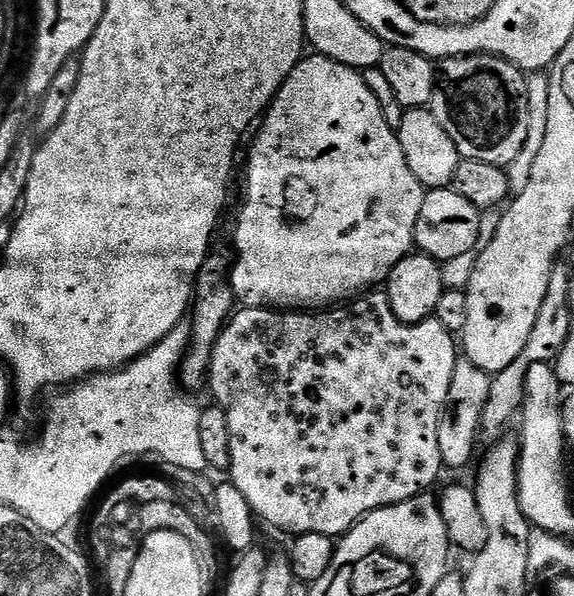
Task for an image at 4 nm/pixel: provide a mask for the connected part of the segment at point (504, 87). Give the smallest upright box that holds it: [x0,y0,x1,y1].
[430,54,528,168]

